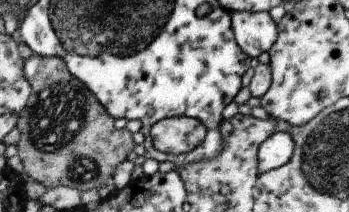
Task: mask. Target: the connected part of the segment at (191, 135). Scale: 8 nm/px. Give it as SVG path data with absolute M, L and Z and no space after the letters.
M168 117L151 128L153 145L163 153L173 155L190 152L204 140L206 128L194 117Z

